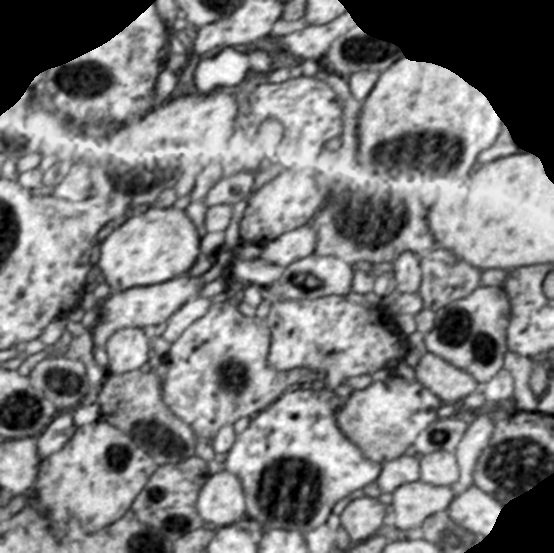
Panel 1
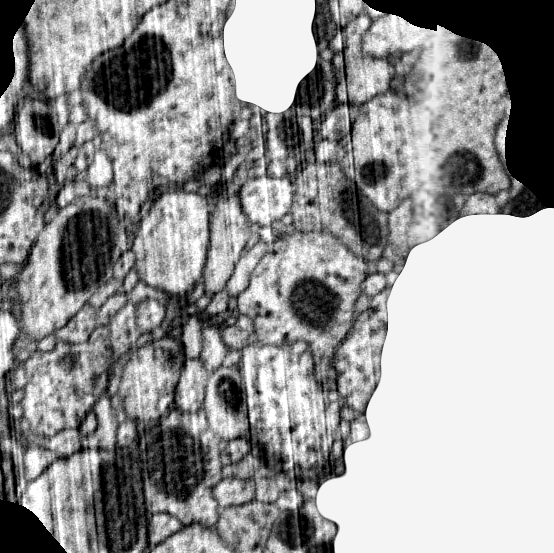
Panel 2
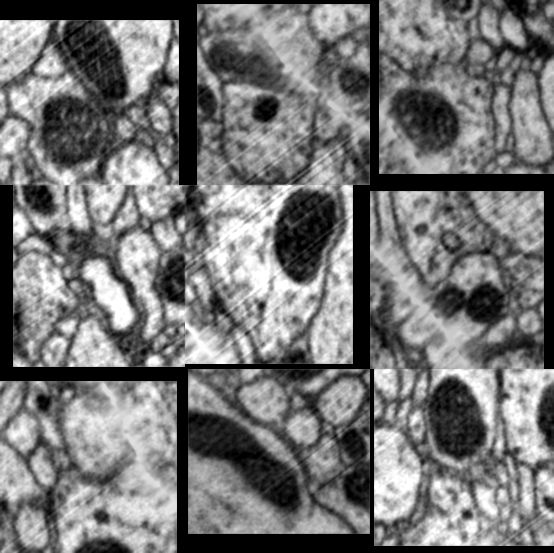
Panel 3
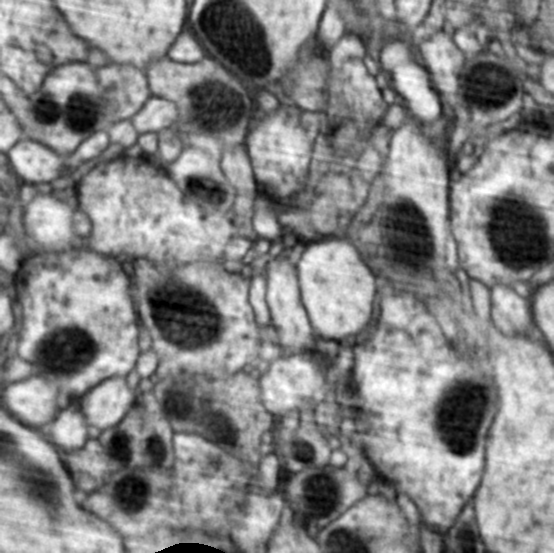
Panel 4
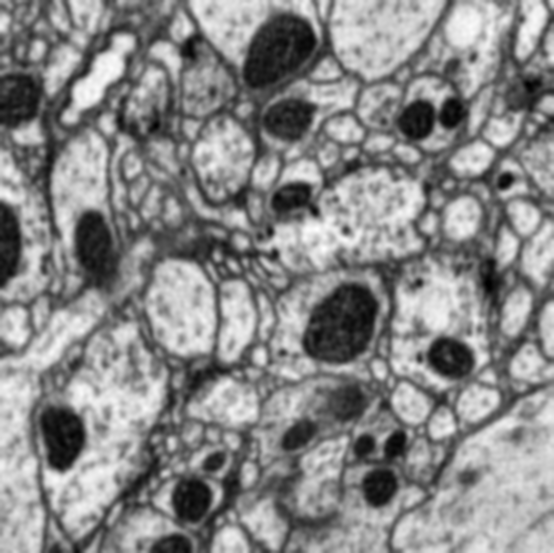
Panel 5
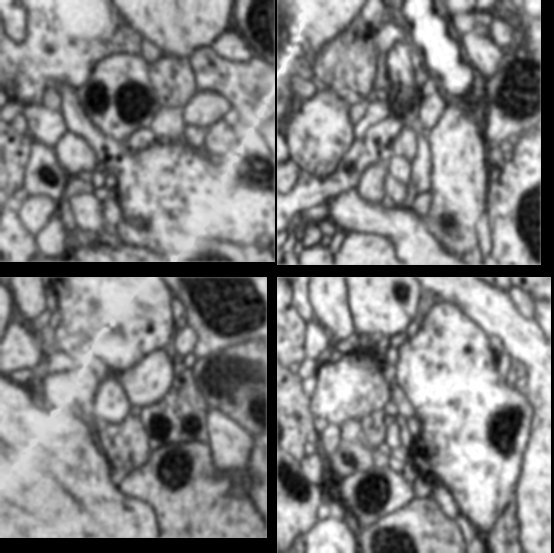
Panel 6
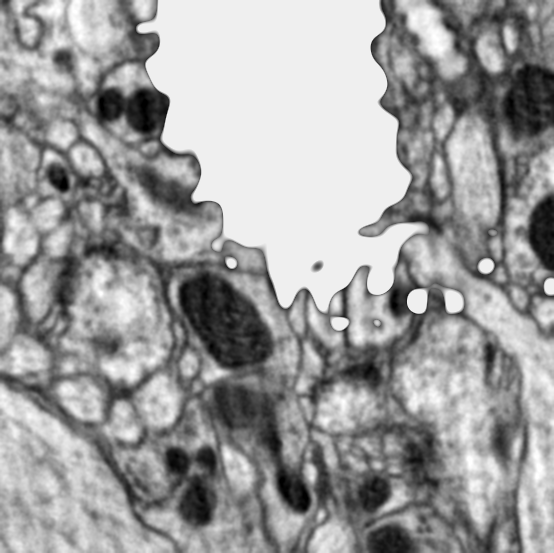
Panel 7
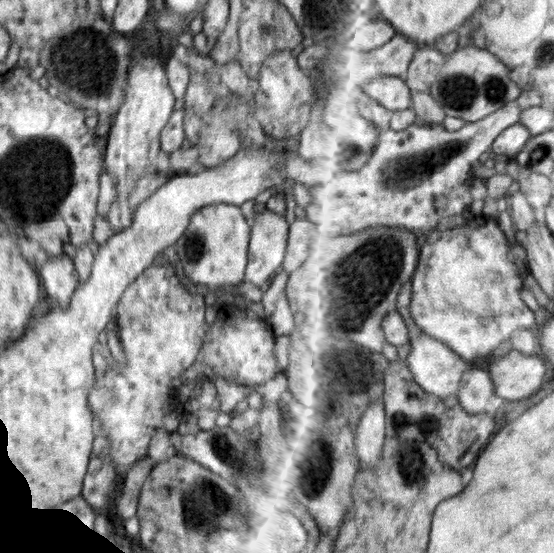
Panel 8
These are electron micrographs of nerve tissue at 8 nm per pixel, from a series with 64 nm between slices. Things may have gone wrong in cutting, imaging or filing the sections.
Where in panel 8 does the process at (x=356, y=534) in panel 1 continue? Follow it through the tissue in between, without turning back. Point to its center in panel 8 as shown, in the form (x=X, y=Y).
(x=545, y=252)

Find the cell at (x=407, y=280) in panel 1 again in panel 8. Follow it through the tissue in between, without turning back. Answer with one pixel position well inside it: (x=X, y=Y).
(x=390, y=91)

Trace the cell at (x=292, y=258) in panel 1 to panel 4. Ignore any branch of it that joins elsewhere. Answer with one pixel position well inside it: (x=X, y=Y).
(x=235, y=162)

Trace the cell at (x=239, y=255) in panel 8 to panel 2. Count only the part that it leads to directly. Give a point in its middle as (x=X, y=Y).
(x=170, y=245)

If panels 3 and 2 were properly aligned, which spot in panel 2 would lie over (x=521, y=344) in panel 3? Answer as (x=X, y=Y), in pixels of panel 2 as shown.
(x=283, y=476)

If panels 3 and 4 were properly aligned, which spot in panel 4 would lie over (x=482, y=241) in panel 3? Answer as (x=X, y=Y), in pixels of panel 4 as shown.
(x=73, y=52)

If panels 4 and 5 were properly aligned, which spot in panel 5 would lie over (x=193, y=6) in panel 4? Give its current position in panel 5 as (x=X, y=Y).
(x=320, y=26)

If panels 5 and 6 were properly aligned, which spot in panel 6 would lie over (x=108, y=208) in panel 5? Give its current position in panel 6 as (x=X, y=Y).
(x=428, y=194)

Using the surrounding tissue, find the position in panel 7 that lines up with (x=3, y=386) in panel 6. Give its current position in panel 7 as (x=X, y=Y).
(x=10, y=390)

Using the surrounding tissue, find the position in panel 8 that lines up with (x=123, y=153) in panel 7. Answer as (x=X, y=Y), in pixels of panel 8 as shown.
(x=477, y=131)

